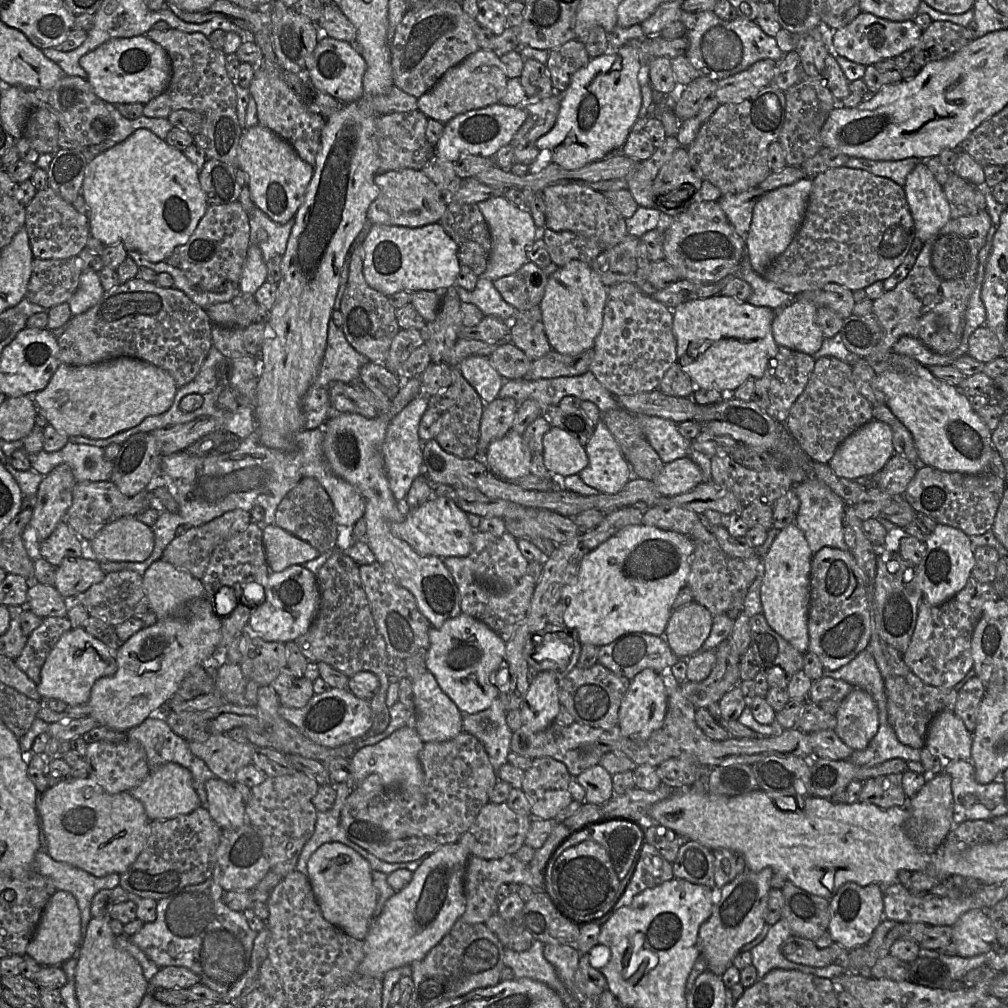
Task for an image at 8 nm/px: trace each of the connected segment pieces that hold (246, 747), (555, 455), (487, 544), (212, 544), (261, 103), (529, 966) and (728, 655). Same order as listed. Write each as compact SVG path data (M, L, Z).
M218 733L218 734L215 734L215 735L212 735L210 736L208 739L206 739L205 741L197 741L197 740L190 740L188 741L188 746L191 750L191 752L199 757L200 759L202 759L206 764L207 766L209 767L209 769L214 773L214 775L218 778L221 778L227 782L234 782L236 781L236 773L237 771L242 768L243 766L246 766L248 764L251 764L252 763L252 754L253 752L256 750L256 748L261 748L261 747L256 747L254 744L250 743L249 741L248 742L239 742L239 741L236 741L234 739L232 739L229 735L227 735L227 733Z
M551 427L543 437L543 459L548 471L563 479L578 475L589 462L585 448L568 432Z
M475 530L467 556L442 560L459 590L461 612L485 623L507 643L527 618L536 587L528 574L528 561L521 554L517 539L508 532L496 536Z
M243 509L228 511L204 525L192 527L182 535L176 536L165 547L160 559L178 569L189 572L191 575L201 580L215 548L233 535L246 530L251 521L251 516L248 511Z
M258 32L253 37L253 43L262 52L261 64L257 69L254 69L253 79L248 88L257 105L258 125L270 129L289 142L299 157L314 167L321 148L321 132L326 119L319 114L308 111L297 94L286 84L283 72L287 71L284 71L277 61L269 34Z
M533 939L531 947L523 952L504 948L504 966L510 967L517 978L530 978L542 982L553 989L558 995L570 993L559 980L554 967L543 955L544 945Z
M729 639L721 642L715 649L716 663L710 675L700 682L686 681L679 683L685 697L695 706L696 709L707 709L713 703L718 703L722 696L730 689L737 686L739 679L740 657L732 649Z

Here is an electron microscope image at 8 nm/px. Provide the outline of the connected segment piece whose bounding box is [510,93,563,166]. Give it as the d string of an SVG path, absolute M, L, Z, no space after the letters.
M555 93L537 102L527 99L522 105L527 112L527 118L510 143L514 152L514 163L529 166L536 161L540 154L536 142L554 127L562 94Z

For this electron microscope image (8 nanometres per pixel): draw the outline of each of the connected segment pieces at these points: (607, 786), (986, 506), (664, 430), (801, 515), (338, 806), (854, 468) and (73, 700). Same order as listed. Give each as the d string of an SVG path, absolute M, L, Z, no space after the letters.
M594 765L577 776L585 790L585 801L603 806L613 796L612 775L602 765Z
M923 465L918 468L904 497L917 513L925 514L940 524L960 529L968 536L978 536L993 529L1005 487L1004 479L990 471L969 475Z
M634 415L645 438L666 464L680 458L690 458L700 469L703 482L711 481L711 461L691 446L691 440L681 435L672 420L647 415Z
M806 479L793 489L800 500L795 523L803 532L811 553L814 555L823 547L850 551L844 540L845 501L819 480Z
M352 783L331 784L333 784L333 787L336 791L334 804L332 808L327 811L317 811L313 834L303 846L297 861L296 870L306 875L307 863L310 856L322 844L327 842L340 842L356 851L365 859L369 860L375 867L386 870L387 875L401 868L408 869L413 873L427 856L422 856L420 859L411 862L388 863L378 859L347 838L343 828L340 825L340 814L345 800L353 788Z
M874 419L870 420L838 446L828 465L833 473L840 478L854 480L861 476L871 476L881 471L895 454L892 435L888 424Z
M71 628L65 632L41 669L41 679L37 690L42 699L60 699L70 706L87 703L96 680L112 676L117 671L117 662L112 652L103 642L90 635L84 628Z

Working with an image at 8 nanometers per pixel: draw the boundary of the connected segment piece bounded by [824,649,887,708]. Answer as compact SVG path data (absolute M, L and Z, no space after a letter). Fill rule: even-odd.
M867 649L838 670L824 670L824 676L843 680L854 688L861 688L873 697L877 708L887 707L884 679L873 655Z

